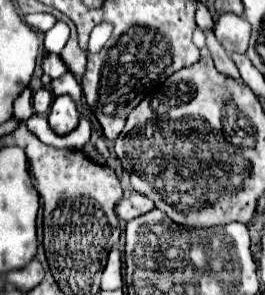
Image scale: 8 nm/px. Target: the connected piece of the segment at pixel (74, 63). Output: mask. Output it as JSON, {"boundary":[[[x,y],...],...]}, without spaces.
{"boundary":[[[64,17],[64,20],[69,24],[71,33],[66,47],[64,47],[62,53],[60,53],[60,57],[62,57],[62,61],[68,65],[68,69],[70,69],[76,77],[82,77],[82,73],[84,73],[84,69],[86,69],[86,53],[84,53],[78,45],[75,25],[66,19],[66,17]]]}

